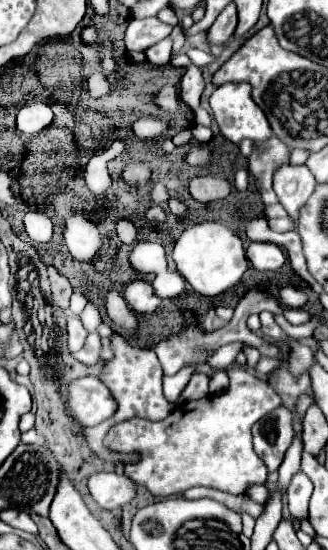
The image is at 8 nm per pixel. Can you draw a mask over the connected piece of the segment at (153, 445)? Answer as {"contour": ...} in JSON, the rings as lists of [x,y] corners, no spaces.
{"contour":[[[241,366],[227,370],[231,384],[223,394],[177,406],[165,420],[151,422],[131,418],[115,424],[105,446],[117,454],[139,454],[137,462],[123,462],[127,478],[145,486],[153,496],[177,496],[193,486],[209,486],[231,494],[243,494],[249,484],[265,484],[267,468],[259,460],[251,442],[251,426],[281,404],[269,382],[245,372]]]}

